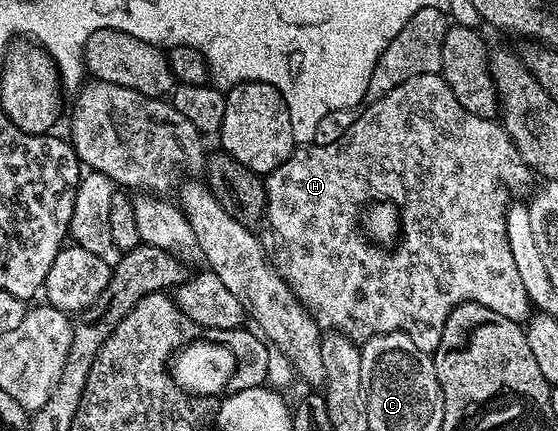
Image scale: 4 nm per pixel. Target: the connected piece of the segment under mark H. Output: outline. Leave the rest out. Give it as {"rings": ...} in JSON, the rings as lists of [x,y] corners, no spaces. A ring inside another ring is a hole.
{"rings":[[[441,73],[436,74],[421,74],[420,76],[412,76],[412,80],[404,80],[404,84],[400,84],[396,88],[392,88],[392,92],[388,92],[382,98],[375,98],[361,111],[362,115],[355,117],[350,125],[345,127],[340,136],[340,140],[336,140],[332,144],[324,144],[323,146],[316,146],[313,144],[302,144],[295,149],[293,154],[288,156],[288,160],[284,160],[284,164],[280,164],[280,168],[276,168],[270,174],[265,175],[266,187],[266,206],[264,213],[264,222],[270,225],[270,234],[263,233],[261,235],[262,245],[266,249],[266,256],[276,268],[276,272],[288,284],[288,288],[292,288],[292,292],[300,300],[300,304],[304,304],[304,308],[313,316],[314,321],[318,323],[319,327],[325,328],[330,332],[337,332],[348,336],[353,342],[359,344],[366,342],[374,334],[387,334],[388,332],[396,332],[397,330],[408,335],[412,340],[412,344],[416,344],[416,348],[420,348],[424,353],[433,355],[434,349],[440,344],[440,336],[444,332],[444,324],[448,320],[448,316],[460,304],[465,302],[478,302],[482,306],[492,308],[492,312],[500,312],[500,316],[508,316],[508,320],[522,324],[529,319],[532,313],[530,305],[530,297],[524,292],[524,283],[520,281],[520,272],[516,272],[516,264],[512,260],[512,252],[508,248],[508,238],[506,236],[506,212],[508,209],[508,201],[506,202],[506,190],[518,190],[521,186],[526,186],[532,179],[532,171],[526,165],[525,160],[520,156],[520,152],[516,148],[514,141],[508,136],[506,127],[502,125],[501,121],[494,118],[481,118],[472,112],[468,112],[458,100],[456,96],[452,96],[452,90],[448,88],[448,84],[443,80]],[[377,201],[392,202],[397,207],[398,216],[400,219],[400,237],[397,239],[396,245],[393,248],[379,248],[361,229],[358,230],[354,225],[359,225],[360,215],[363,213],[364,207],[367,204],[373,204]]]}

